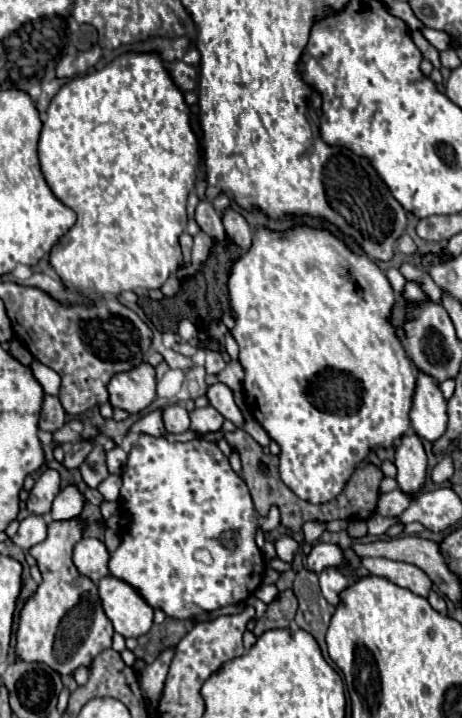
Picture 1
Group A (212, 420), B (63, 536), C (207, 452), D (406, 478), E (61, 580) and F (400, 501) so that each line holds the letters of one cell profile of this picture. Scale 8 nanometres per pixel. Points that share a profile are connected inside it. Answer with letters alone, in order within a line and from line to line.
A
B E
C
D
F

